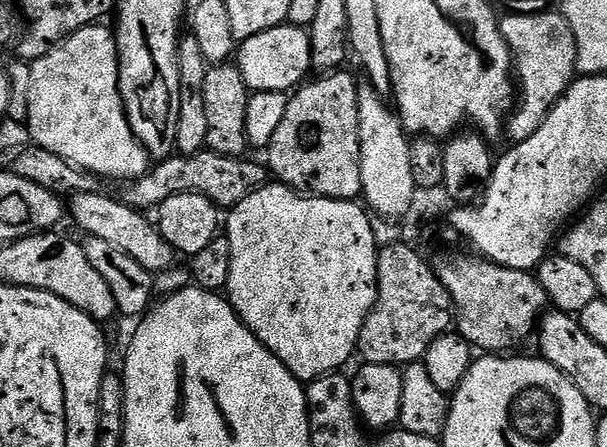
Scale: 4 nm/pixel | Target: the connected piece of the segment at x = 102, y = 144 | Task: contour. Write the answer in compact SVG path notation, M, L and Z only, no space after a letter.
M94 25L79 29L57 47L53 47L51 53L47 53L42 59L32 60L31 66L33 72L27 126L36 146L55 153L55 157L105 181L138 179L150 170L151 157L142 143L133 136L133 130L125 116L125 106L119 89L117 37L110 28L108 31L105 25Z

